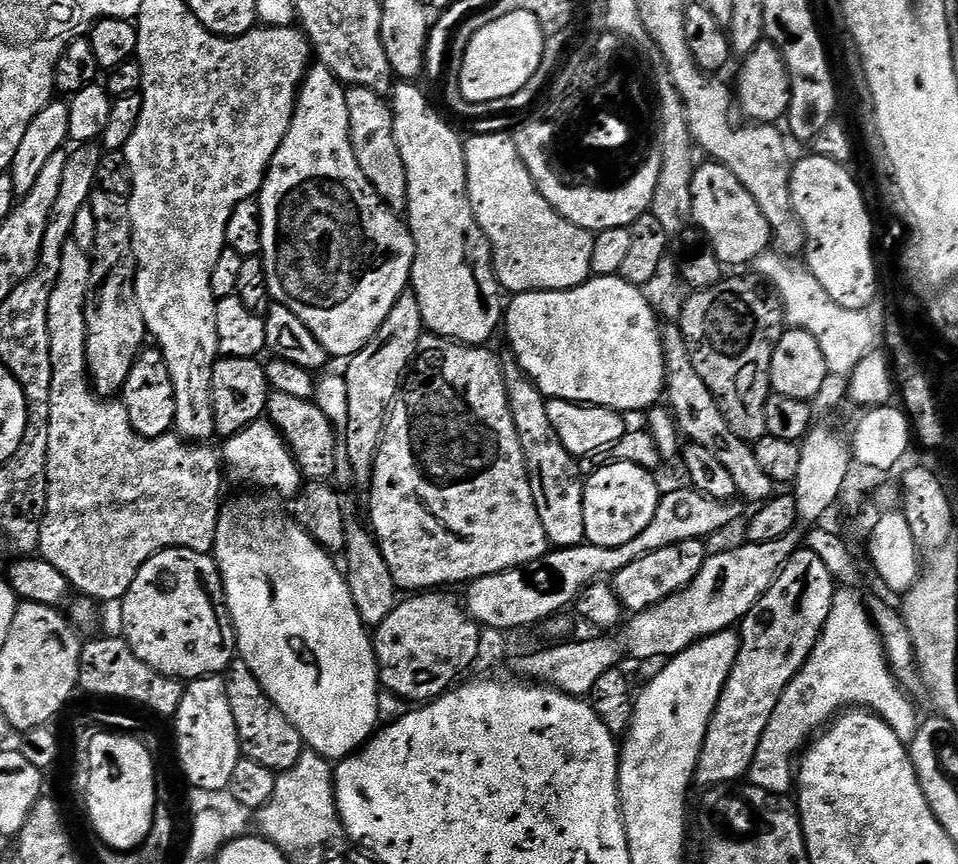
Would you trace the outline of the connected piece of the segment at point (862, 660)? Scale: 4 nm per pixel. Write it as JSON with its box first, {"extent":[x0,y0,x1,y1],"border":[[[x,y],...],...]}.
{"extent":[746,587,922,796],"border":[[[841,587],[830,606],[830,618],[826,618],[826,626],[804,665],[794,674],[790,686],[782,690],[782,698],[778,698],[778,706],[774,706],[774,714],[770,714],[770,722],[766,722],[766,730],[762,730],[762,738],[758,742],[758,750],[754,754],[754,762],[750,762],[750,770],[746,777],[747,783],[758,790],[766,790],[770,794],[787,796],[795,789],[798,757],[808,747],[810,741],[831,721],[845,710],[863,708],[880,716],[898,734],[898,742],[912,744],[918,738],[918,730],[922,716],[916,713],[912,700],[907,696],[892,674],[884,652],[883,642],[865,601],[851,587]]]}

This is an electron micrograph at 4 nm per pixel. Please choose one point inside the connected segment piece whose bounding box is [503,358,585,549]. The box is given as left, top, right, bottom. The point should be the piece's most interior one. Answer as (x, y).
(556, 481)

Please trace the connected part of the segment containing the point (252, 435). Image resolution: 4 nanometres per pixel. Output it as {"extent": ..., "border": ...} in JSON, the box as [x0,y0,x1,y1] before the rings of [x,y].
{"extent":[222,419,302,498],"border":[[[258,419],[250,426],[246,426],[246,430],[227,437],[223,444],[222,460],[227,471],[229,473],[232,471],[238,479],[253,484],[256,487],[253,489],[263,490],[280,498],[285,498],[284,496],[295,498],[300,495],[302,491],[300,466],[296,463],[292,449],[288,447],[288,441],[284,439],[284,433],[274,427],[271,420]]]}

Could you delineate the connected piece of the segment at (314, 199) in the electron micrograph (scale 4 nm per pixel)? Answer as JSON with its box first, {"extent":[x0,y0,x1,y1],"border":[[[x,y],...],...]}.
{"extent":[258,67,416,358],"border":[[[309,67],[296,96],[290,130],[286,130],[286,138],[282,138],[282,146],[278,146],[258,193],[262,222],[260,250],[268,279],[267,295],[298,314],[332,358],[351,358],[374,338],[378,326],[386,322],[386,314],[394,310],[394,302],[409,287],[416,257],[407,223],[396,217],[399,215],[385,204],[366,174],[362,174],[362,166],[354,158],[349,130],[345,85],[328,68]]]}

